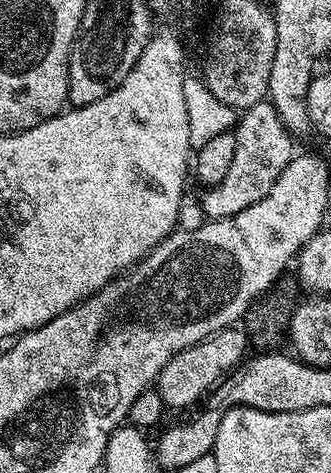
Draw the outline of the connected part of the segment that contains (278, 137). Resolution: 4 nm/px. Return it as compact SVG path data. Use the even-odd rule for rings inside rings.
M265 101L248 108L239 116L234 128L236 148L234 161L230 161L230 173L222 177L216 187L209 187L203 193L204 211L209 220L228 219L234 213L242 213L242 209L250 209L262 197L266 197L274 189L274 181L286 169L291 161L294 148L293 136L282 125L282 117L274 109L270 101Z

